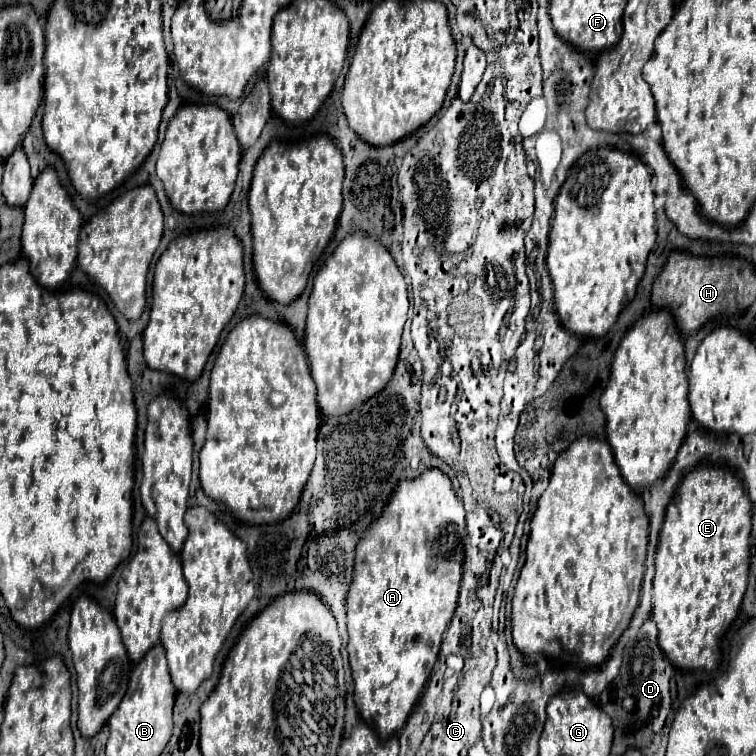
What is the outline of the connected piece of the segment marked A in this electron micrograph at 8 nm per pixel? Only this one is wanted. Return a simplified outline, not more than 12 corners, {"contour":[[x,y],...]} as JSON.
{"contour":[[450,478],[398,482],[356,546],[358,712],[402,728],[458,606]]}

